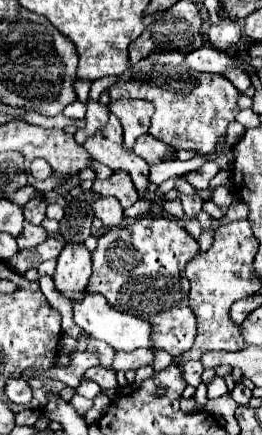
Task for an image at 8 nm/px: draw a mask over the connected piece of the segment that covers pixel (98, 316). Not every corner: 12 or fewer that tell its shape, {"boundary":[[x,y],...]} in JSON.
{"boundary":[[101,294],[73,304],[75,324],[115,350],[153,348],[149,322]]}

